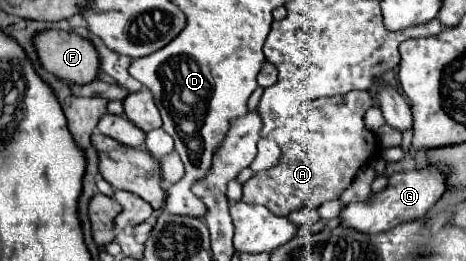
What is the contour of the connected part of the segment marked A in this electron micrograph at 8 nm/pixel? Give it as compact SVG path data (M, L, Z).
M368 91L286 107L282 127L270 133L270 137L263 137L280 145L282 159L274 169L260 171L246 181L240 201L264 205L274 215L290 215L296 209L318 209L322 203L338 199L354 181L358 169L378 153L378 139L364 125L364 113L370 107L374 107L374 97Z

